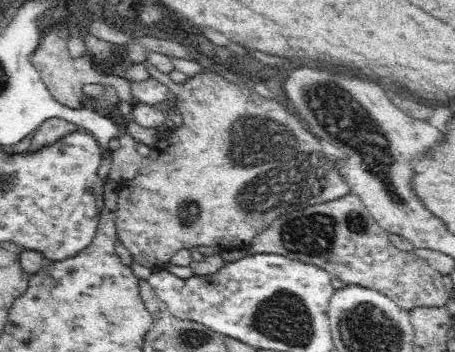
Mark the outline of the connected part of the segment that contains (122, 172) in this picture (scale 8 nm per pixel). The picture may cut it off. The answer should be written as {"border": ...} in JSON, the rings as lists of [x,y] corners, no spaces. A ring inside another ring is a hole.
{"border":[[[123,132],[118,139],[121,147],[108,155],[111,160],[109,177],[111,180],[121,183],[133,179],[138,174],[144,157],[137,151],[137,142],[134,137]]]}

